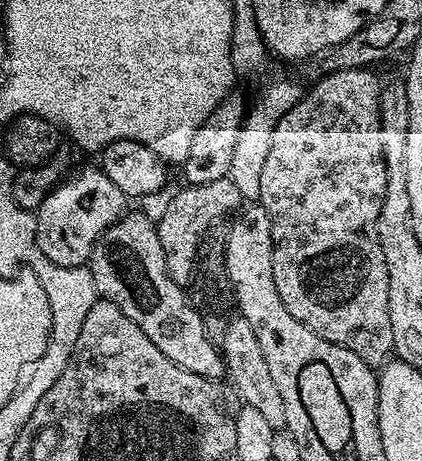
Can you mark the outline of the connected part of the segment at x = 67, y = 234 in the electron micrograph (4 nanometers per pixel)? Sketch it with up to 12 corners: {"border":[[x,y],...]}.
{"border":[[98,167],[68,174],[41,201],[35,240],[82,267],[128,210]]}

